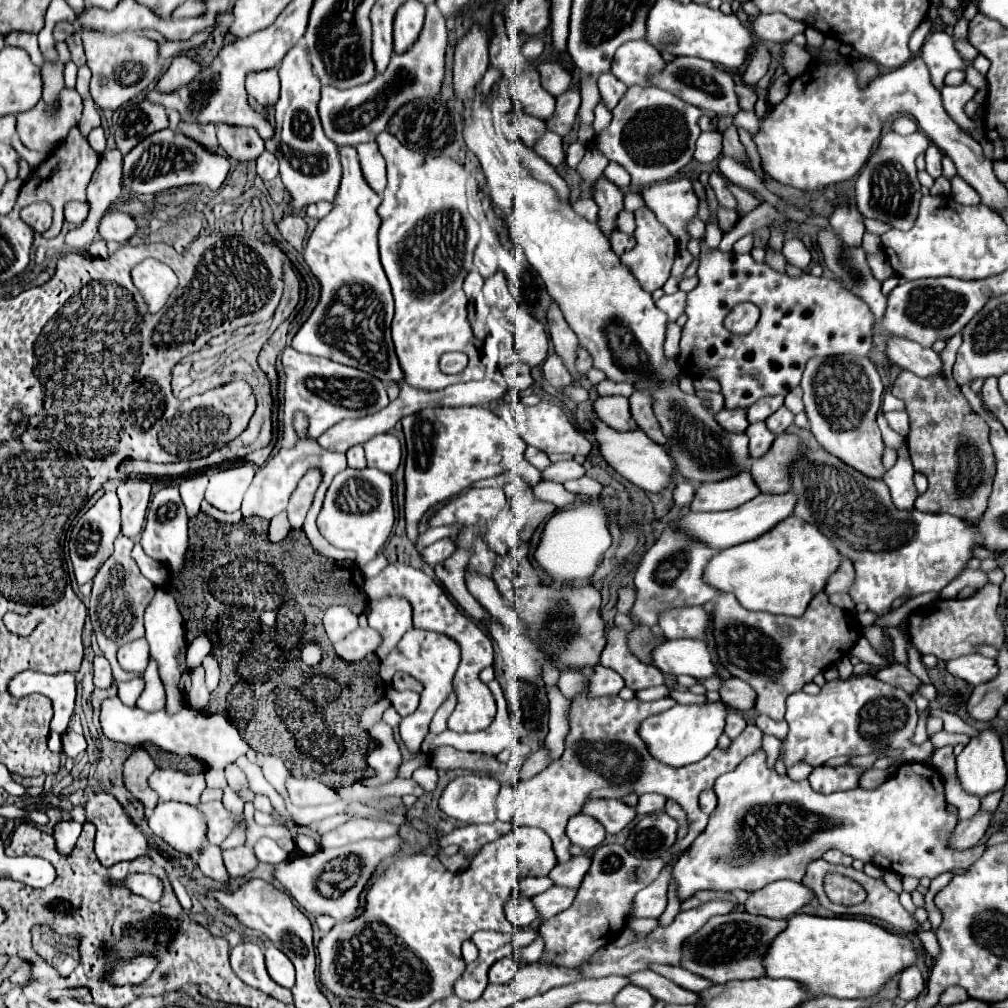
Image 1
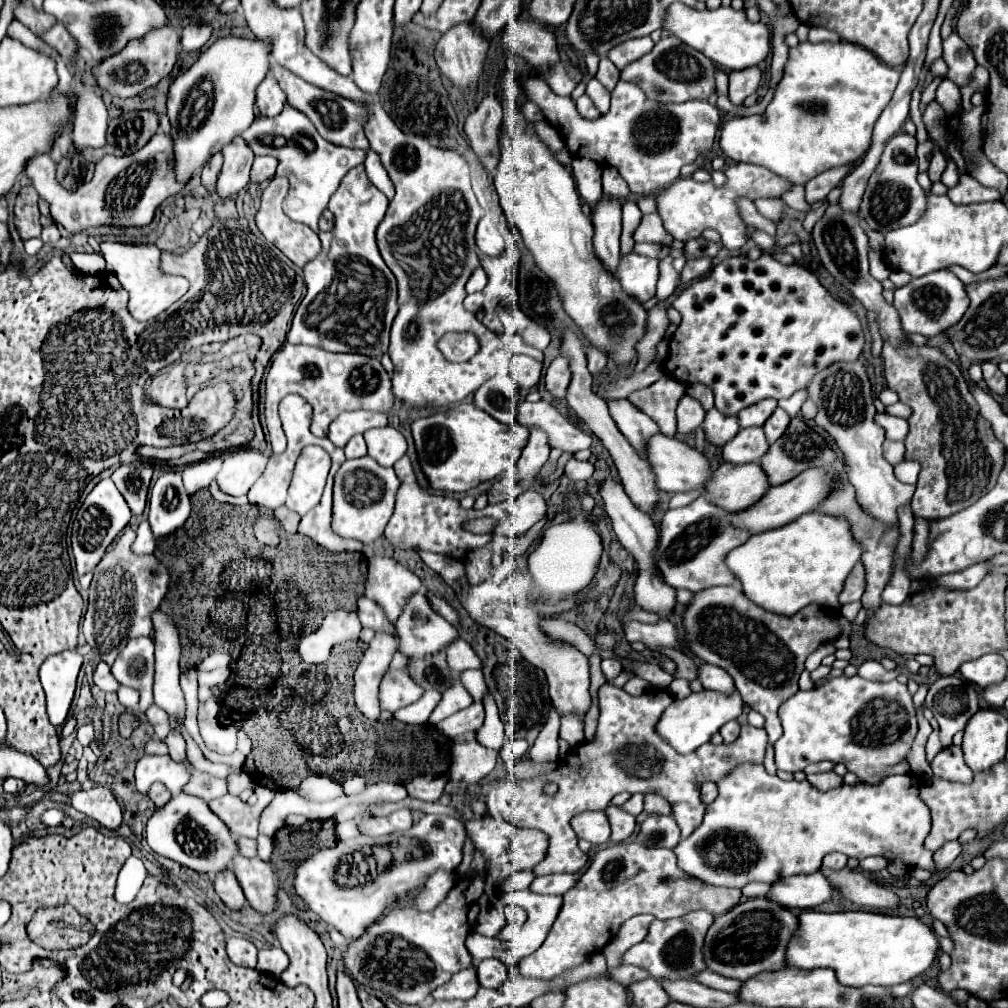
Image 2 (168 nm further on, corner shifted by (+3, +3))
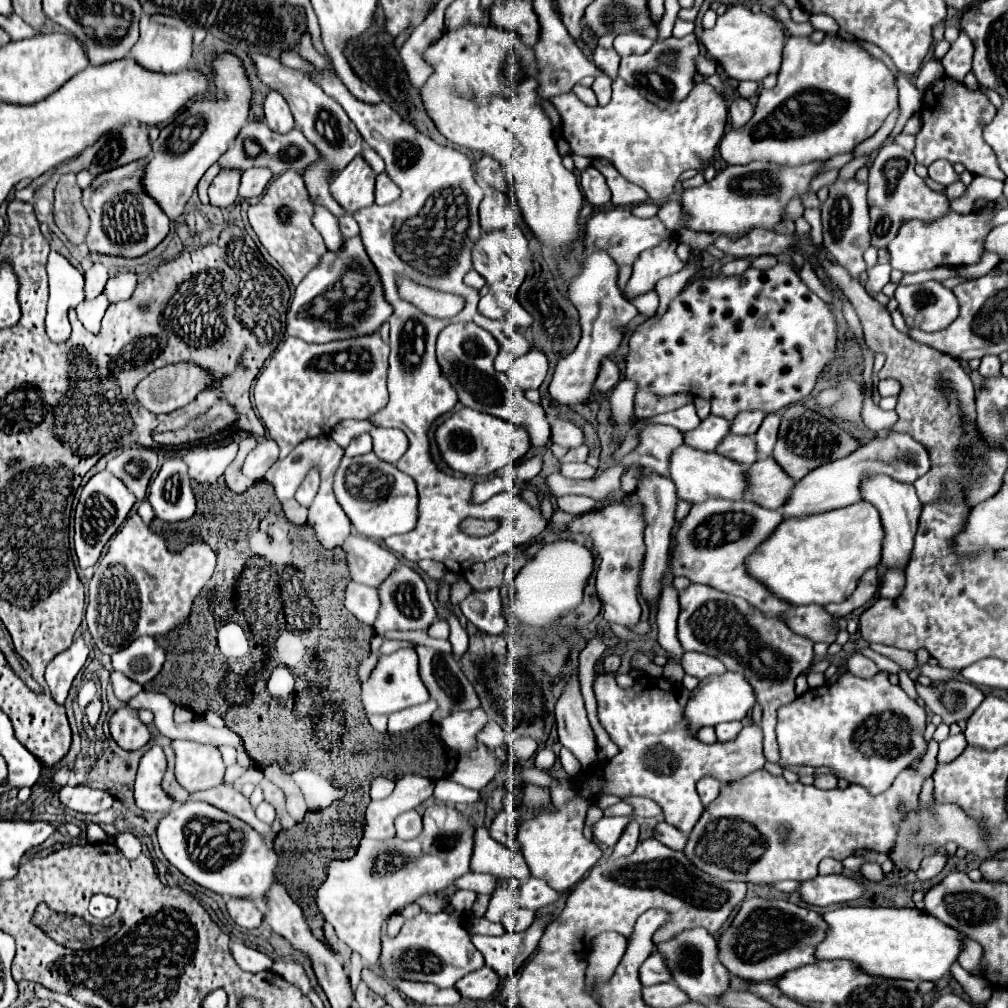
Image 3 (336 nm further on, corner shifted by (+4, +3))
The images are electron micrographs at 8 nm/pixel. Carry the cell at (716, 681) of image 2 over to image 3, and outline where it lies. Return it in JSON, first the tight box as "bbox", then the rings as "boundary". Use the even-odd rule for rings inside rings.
{"bbox":[682,652,726,678],"boundary":[[[684,652],[682,656],[682,668],[686,674],[690,676],[696,676],[696,678],[706,678],[706,676],[712,676],[712,674],[720,674],[720,672],[726,672],[724,664],[714,658],[714,656],[708,656],[704,652]]]}

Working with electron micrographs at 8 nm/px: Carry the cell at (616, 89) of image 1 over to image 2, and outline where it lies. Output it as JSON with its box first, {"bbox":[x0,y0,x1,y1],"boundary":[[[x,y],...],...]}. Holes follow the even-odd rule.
{"bbox":[595,58,621,92],"boundary":[[[601,58],[599,62],[599,70],[597,70],[597,76],[595,76],[609,92],[617,86],[617,82],[621,80],[619,76],[619,70],[615,68],[615,64],[609,60],[609,58]]]}

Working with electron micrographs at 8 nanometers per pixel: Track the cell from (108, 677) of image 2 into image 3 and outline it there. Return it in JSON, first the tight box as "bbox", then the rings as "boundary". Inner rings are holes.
{"bbox":[110,672,144,702],"boundary":[[[112,672],[112,674],[110,674],[110,680],[112,680],[112,688],[114,688],[116,698],[122,700],[122,702],[128,702],[130,698],[134,698],[136,694],[140,694],[140,692],[144,690],[138,682],[130,680],[130,678],[124,676],[122,672]]]}

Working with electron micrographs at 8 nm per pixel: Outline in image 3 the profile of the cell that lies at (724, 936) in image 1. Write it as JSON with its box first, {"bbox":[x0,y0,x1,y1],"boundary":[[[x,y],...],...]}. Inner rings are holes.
{"bbox":[720,898,828,982],"boundary":[[[750,898],[742,902],[730,928],[720,938],[720,962],[730,970],[732,976],[754,980],[754,982],[774,982],[790,970],[806,964],[816,964],[816,946],[826,938],[828,924],[822,914],[792,904],[788,900],[764,900]]]}

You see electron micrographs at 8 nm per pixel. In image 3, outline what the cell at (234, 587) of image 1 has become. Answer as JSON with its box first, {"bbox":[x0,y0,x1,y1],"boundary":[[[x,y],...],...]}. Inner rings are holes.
{"bbox":[148,476,458,928],"boundary":[[[222,476],[214,484],[194,482],[192,490],[196,492],[196,500],[198,500],[198,508],[192,518],[184,522],[176,522],[176,524],[164,524],[158,518],[154,518],[150,526],[156,532],[162,532],[166,536],[168,548],[172,552],[182,550],[186,532],[192,532],[190,540],[202,540],[212,550],[216,550],[218,554],[216,572],[206,584],[206,588],[194,600],[194,608],[188,618],[188,624],[170,632],[168,636],[156,638],[158,644],[166,650],[166,662],[160,674],[148,684],[148,688],[166,694],[176,706],[190,708],[198,716],[202,716],[208,710],[214,710],[220,718],[226,720],[226,724],[236,734],[246,738],[246,750],[254,762],[266,764],[270,760],[276,760],[282,766],[286,764],[306,766],[308,770],[314,770],[326,776],[326,780],[334,788],[346,788],[346,796],[331,805],[338,806],[338,808],[330,807],[330,812],[327,808],[320,812],[307,813],[304,824],[298,824],[290,830],[282,830],[274,838],[274,848],[276,852],[280,852],[280,874],[282,874],[282,884],[286,892],[302,908],[304,918],[308,920],[310,928],[322,928],[324,916],[316,908],[316,890],[326,880],[328,862],[348,860],[356,854],[356,848],[364,834],[364,812],[366,812],[366,806],[370,804],[370,782],[380,776],[398,780],[400,776],[412,770],[436,782],[436,780],[448,778],[454,772],[458,760],[456,760],[456,754],[450,752],[450,748],[440,738],[440,726],[436,722],[424,722],[422,724],[424,730],[418,726],[418,748],[416,748],[416,740],[410,740],[410,736],[406,734],[396,734],[396,736],[380,734],[370,726],[366,712],[362,708],[362,700],[360,700],[358,666],[362,658],[370,654],[370,640],[374,636],[374,628],[358,622],[352,614],[348,618],[348,610],[344,608],[344,590],[350,580],[348,566],[344,564],[344,550],[324,548],[318,542],[312,524],[308,522],[300,526],[290,524],[288,540],[282,540],[282,542],[274,542],[266,532],[260,532],[260,522],[269,513],[282,515],[285,518],[282,511],[276,511],[280,502],[274,496],[272,484],[266,480],[254,482],[242,494],[234,494],[226,486]],[[216,614],[230,616],[228,621],[234,621],[234,616],[239,616],[239,621],[234,623],[243,628],[248,644],[249,637],[253,636],[249,628],[251,627],[250,621],[252,621],[252,627],[256,626],[256,634],[262,638],[264,646],[278,648],[280,657],[270,657],[268,662],[256,663],[254,645],[250,644],[247,655],[242,653],[241,656],[228,657],[222,652],[220,654],[218,644],[216,644],[216,632],[218,632]],[[276,666],[288,666],[296,678],[296,692],[284,704],[276,702],[266,692],[268,676],[272,668]]]}

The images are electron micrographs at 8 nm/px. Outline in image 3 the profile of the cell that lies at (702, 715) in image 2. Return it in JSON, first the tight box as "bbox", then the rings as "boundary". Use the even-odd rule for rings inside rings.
{"bbox":[684,670,756,734],"boundary":[[[726,670],[724,674],[718,676],[708,676],[700,682],[696,690],[692,690],[690,700],[684,708],[684,714],[688,716],[688,730],[692,734],[698,732],[702,726],[716,726],[722,722],[732,722],[732,720],[742,720],[748,710],[756,704],[756,694],[754,688],[748,684],[748,680],[740,672],[730,672]]]}

